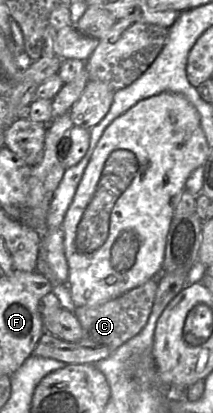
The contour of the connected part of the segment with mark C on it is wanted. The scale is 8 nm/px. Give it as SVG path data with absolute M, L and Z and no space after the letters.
M152 278L119 297L96 305L75 307L73 313L80 322L82 336L76 342L61 340L44 332L32 355L51 358L66 364L93 363L109 357L119 346L137 335L148 321L152 310L158 278Z

